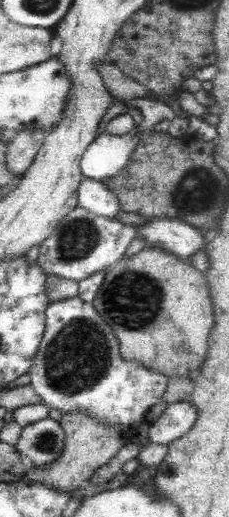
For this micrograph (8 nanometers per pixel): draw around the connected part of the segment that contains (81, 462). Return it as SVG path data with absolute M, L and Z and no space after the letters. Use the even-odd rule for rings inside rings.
M62 414L60 424L66 434L62 456L42 468L30 468L24 474L24 478L30 480L32 484L42 484L50 490L56 490L58 494L68 494L78 490L84 484L84 480L90 480L96 470L106 466L124 446L128 446L128 442L124 442L124 438L120 436L118 428L108 428L106 424L94 422L86 414Z

